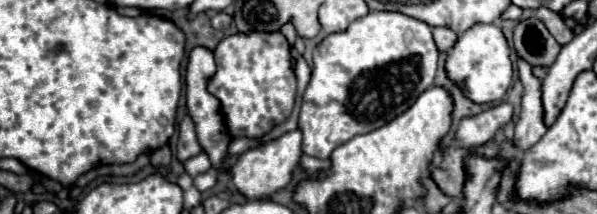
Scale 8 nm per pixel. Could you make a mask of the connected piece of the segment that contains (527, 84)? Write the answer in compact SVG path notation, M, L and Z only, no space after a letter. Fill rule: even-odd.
M518 59L518 69L520 69L520 81L522 81L522 113L516 121L516 135L514 143L520 151L532 147L542 135L546 133L546 123L544 123L544 107L542 107L542 87L540 79L532 73L532 67Z

